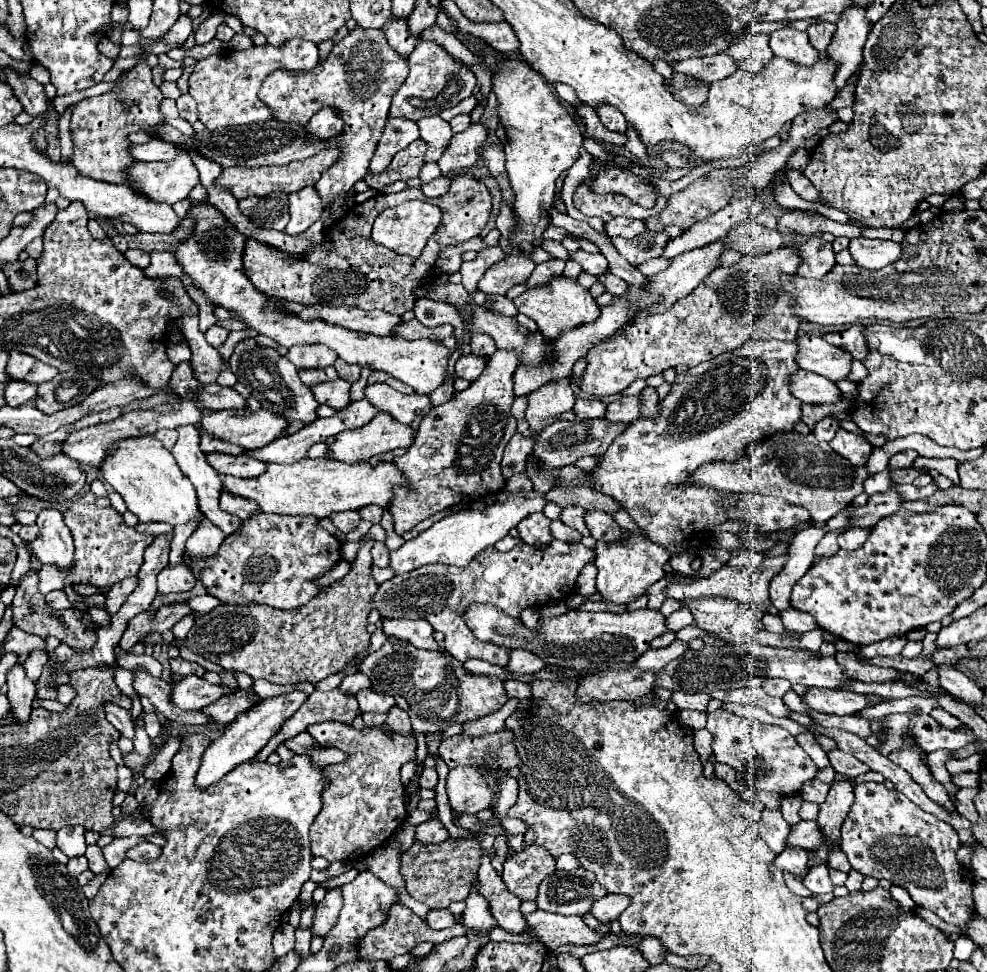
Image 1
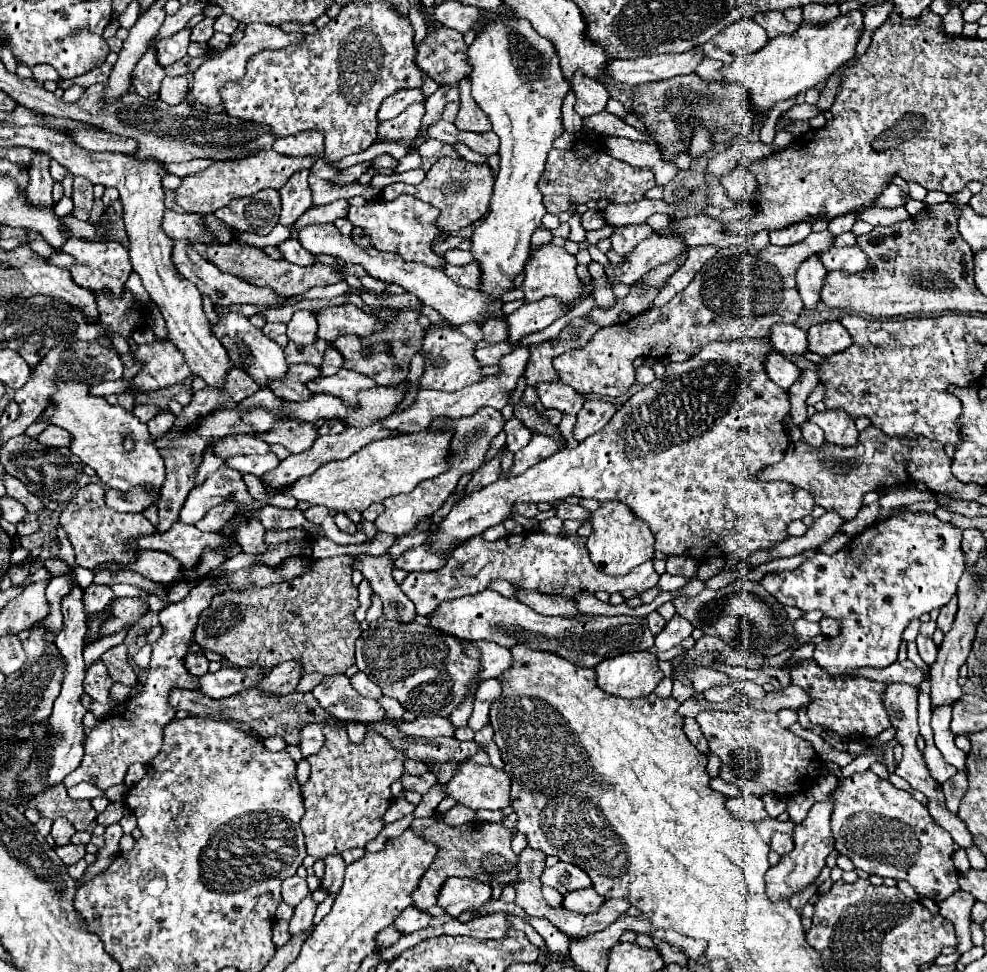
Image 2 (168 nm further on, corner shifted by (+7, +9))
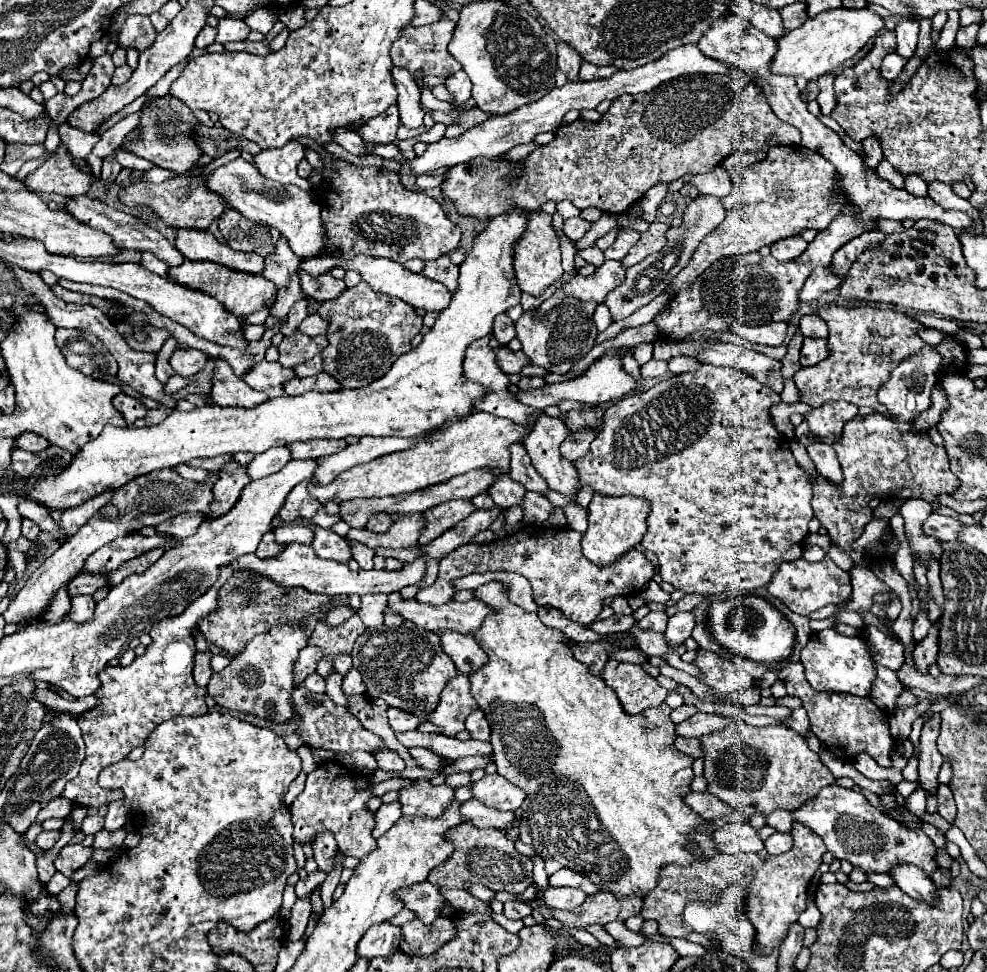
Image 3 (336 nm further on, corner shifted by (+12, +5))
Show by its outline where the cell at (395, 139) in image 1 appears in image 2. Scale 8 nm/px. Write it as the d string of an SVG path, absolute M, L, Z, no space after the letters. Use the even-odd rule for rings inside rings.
M423 103L409 105L401 115L391 121L379 121L377 127L377 143L401 143L411 141L419 135L421 117L425 113Z

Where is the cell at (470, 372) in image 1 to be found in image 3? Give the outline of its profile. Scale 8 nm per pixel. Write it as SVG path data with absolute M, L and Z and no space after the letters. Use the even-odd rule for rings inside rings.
M500 347L500 349L496 349L496 355L498 355L498 363L500 363L500 369L504 371L504 373L520 373L526 365L530 365L528 361L528 357L522 353L522 351L518 351L518 353L512 353L508 347Z

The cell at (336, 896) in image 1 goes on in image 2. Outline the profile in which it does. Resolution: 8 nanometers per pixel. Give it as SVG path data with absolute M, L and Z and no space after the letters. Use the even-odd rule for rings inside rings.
M341 855L325 859L325 875L321 879L321 889L325 889L329 895L337 895L341 891L343 877L345 877L345 861L341 859Z

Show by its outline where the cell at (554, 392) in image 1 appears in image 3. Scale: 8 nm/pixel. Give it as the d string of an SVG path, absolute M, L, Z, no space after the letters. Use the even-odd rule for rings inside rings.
M564 299L556 305L548 315L538 317L534 311L522 313L516 321L516 337L522 343L522 351L530 357L532 365L546 367L554 373L568 373L576 361L580 361L594 345L596 339L596 325L592 313L596 309L594 301L580 301L580 299Z

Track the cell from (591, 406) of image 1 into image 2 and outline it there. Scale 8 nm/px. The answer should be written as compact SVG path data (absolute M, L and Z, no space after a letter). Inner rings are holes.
M543 383L537 393L543 407L553 407L567 415L577 415L585 403L585 397L581 393L563 383Z

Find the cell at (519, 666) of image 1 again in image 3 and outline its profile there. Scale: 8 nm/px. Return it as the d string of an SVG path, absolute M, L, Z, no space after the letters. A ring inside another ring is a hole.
M436 631L436 633L440 637L444 653L454 661L458 671L470 673L476 667L482 667L486 663L484 651L480 651L472 635L462 635L456 631Z

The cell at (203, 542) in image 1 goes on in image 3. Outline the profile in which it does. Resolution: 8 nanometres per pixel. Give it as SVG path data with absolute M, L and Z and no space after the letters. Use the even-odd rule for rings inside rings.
M240 465L236 471L232 473L220 473L218 481L214 483L214 497L216 501L212 503L212 513L210 519L218 519L220 515L228 513L228 509L238 501L240 491L250 483L250 475L246 471L246 465Z

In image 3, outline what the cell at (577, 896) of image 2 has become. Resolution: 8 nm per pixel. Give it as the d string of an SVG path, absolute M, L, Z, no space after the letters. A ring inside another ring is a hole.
M546 887L542 891L542 899L552 909L576 909L586 899L586 893L580 891L580 889Z

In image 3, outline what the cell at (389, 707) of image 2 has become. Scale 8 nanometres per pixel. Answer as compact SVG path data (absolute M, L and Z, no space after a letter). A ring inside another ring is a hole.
M390 707L390 709L388 709L388 719L390 719L390 727L392 727L396 733L404 733L404 731L418 729L418 725L420 725L420 723L428 721L428 719L416 717L416 715L408 713L408 711L394 709L394 707Z

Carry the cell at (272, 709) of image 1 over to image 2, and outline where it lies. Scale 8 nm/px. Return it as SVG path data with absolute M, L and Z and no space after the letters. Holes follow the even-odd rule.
M313 673L313 675L305 675L305 677L301 677L301 681L299 681L299 685L295 687L295 691L299 691L299 693L311 691L315 685L321 683L321 679L323 679L323 675L317 675L317 673Z

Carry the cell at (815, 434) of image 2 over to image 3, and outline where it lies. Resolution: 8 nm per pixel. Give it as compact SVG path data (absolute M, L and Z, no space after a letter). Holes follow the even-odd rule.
M814 443L812 447L808 447L808 455L812 457L814 465L816 465L816 471L828 479L830 483L838 485L842 483L842 469L840 469L840 463L838 463L838 457L836 457L836 451L832 449L832 445L824 445L824 443Z

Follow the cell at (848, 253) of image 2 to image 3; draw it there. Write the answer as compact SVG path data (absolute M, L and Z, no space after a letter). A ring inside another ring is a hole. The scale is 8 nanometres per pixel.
M816 267L816 271L812 271L812 275L806 279L798 301L800 303L810 303L816 301L822 293L832 291L836 285L840 285L840 279L836 279L836 275L832 275L832 271L828 267Z

